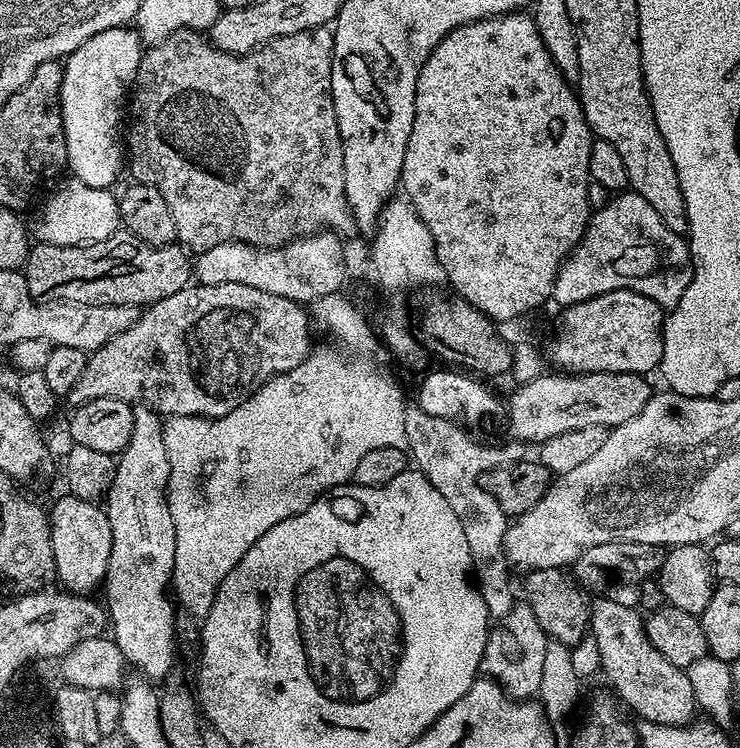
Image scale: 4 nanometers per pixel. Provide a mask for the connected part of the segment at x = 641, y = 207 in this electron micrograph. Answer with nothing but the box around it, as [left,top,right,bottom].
[552,190,692,310]

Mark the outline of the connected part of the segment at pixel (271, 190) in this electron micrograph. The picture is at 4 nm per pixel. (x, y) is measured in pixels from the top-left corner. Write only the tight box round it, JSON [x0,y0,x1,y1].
[126,26,353,254]

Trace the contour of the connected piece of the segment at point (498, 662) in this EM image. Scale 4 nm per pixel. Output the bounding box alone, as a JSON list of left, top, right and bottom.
[480,603,549,701]

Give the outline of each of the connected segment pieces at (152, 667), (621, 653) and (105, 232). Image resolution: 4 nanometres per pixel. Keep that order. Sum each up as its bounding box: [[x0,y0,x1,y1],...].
[[102,406,178,682],[590,598,698,725],[34,178,121,246]]

